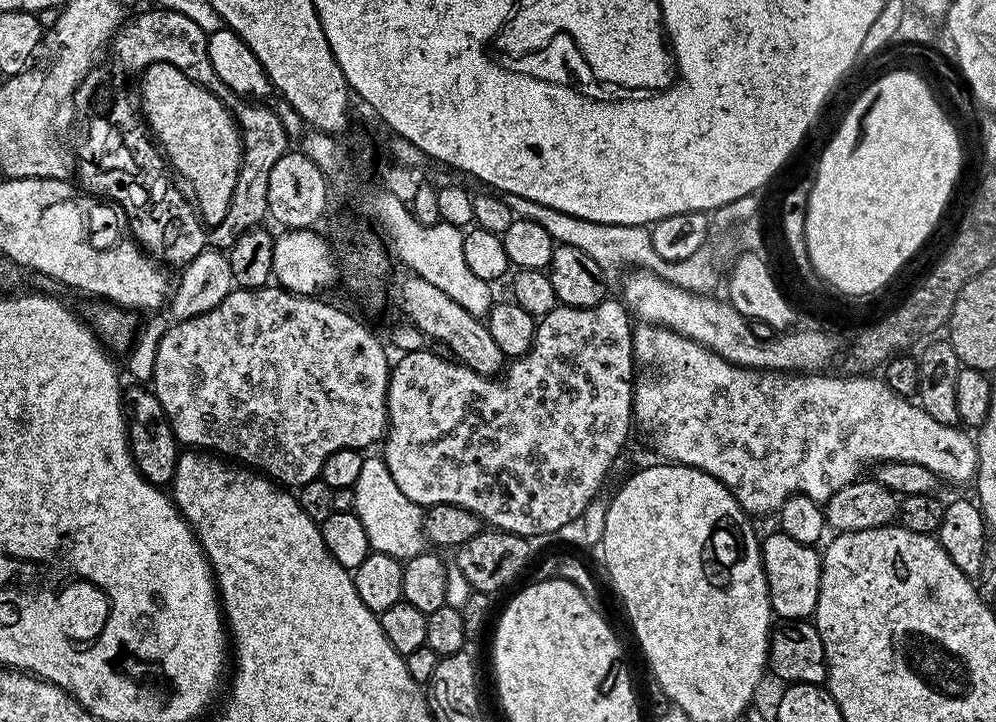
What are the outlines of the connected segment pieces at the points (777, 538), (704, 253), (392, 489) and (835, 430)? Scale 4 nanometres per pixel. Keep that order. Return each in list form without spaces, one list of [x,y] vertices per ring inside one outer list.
[[[779,530],[763,537],[760,553],[773,613],[784,622],[807,621],[818,606],[818,588],[822,582],[821,553],[813,545],[794,542],[794,538]]]
[[[507,194],[504,196],[504,201],[506,206],[510,206],[513,217],[538,222],[538,226],[544,227],[546,234],[550,234],[550,238],[557,244],[578,246],[578,250],[590,254],[590,258],[594,258],[594,262],[598,262],[598,266],[605,274],[620,271],[623,273],[625,271],[624,264],[632,264],[628,266],[636,270],[653,272],[663,280],[679,288],[697,292],[700,296],[713,295],[719,284],[721,287],[722,276],[716,273],[716,256],[711,252],[711,247],[705,246],[702,250],[698,250],[698,254],[686,258],[686,262],[666,262],[666,258],[658,258],[654,245],[650,243],[648,228],[643,224],[590,222],[586,218],[574,218],[574,214],[554,210],[554,206],[542,206],[542,202],[530,202],[518,194]]]
[[[365,455],[362,462],[362,470],[358,473],[358,482],[353,486],[354,490],[354,511],[356,517],[366,526],[366,538],[370,538],[372,551],[390,554],[398,561],[409,560],[411,556],[417,556],[418,553],[425,551],[426,537],[424,534],[424,513],[425,509],[421,505],[410,502],[402,490],[398,490],[398,482],[390,476],[390,470],[386,462],[379,455]]]
[[[640,322],[632,329],[632,355],[634,357],[635,367],[638,369],[638,375],[634,380],[634,387],[632,389],[632,415],[634,417],[634,424],[637,429],[641,428],[644,432],[649,432],[652,435],[652,448],[657,452],[659,459],[664,462],[671,462],[674,464],[685,464],[691,468],[697,468],[702,470],[706,474],[710,474],[714,478],[718,478],[718,482],[722,482],[726,487],[734,494],[734,498],[744,508],[744,511],[751,514],[753,517],[764,516],[767,512],[772,514],[779,513],[780,508],[787,502],[792,496],[808,496],[811,500],[817,502],[827,502],[828,499],[834,494],[838,494],[838,490],[842,490],[847,484],[852,484],[856,480],[861,479],[865,475],[864,468],[871,469],[873,466],[879,466],[881,464],[888,464],[890,462],[914,462],[918,466],[926,466],[926,470],[935,472],[937,477],[941,479],[948,478],[956,482],[960,482],[967,478],[969,479],[970,470],[975,470],[978,466],[980,458],[978,456],[978,450],[976,449],[976,441],[963,427],[953,426],[951,424],[943,424],[942,422],[934,422],[934,418],[930,418],[930,414],[926,414],[926,410],[920,408],[919,403],[913,402],[911,399],[899,396],[894,390],[890,390],[890,386],[883,378],[877,378],[872,374],[863,375],[845,375],[838,374],[838,376],[828,376],[829,374],[789,374],[787,372],[769,372],[767,370],[757,370],[754,368],[742,368],[739,364],[732,364],[726,358],[722,358],[717,352],[712,352],[708,348],[704,348],[698,342],[688,339],[683,336],[681,332],[674,332],[671,328],[663,327],[659,324],[651,322]]]

